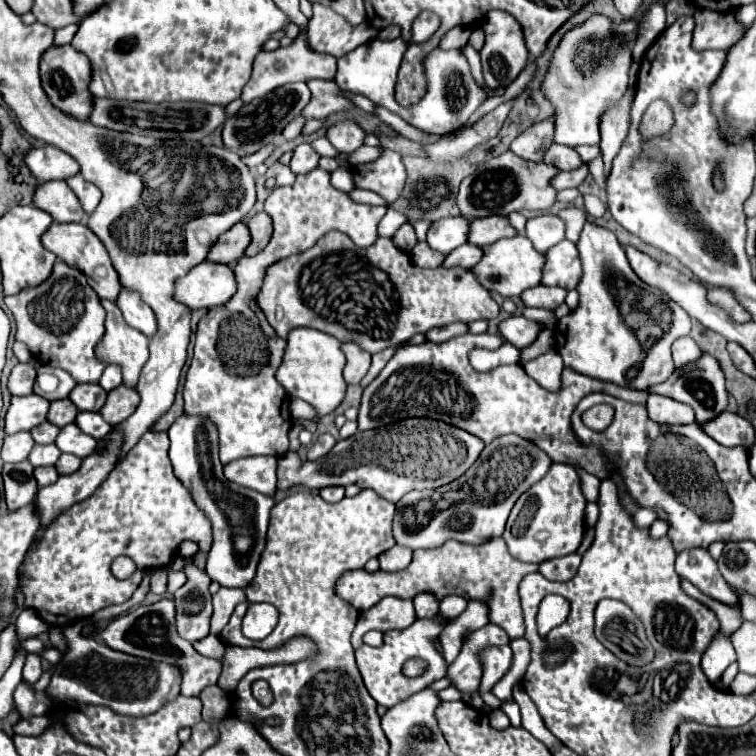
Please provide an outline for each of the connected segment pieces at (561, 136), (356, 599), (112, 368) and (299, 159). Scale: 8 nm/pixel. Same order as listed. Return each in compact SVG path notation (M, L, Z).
M593 15L587 23L569 31L555 51L551 69L545 75L543 89L557 109L555 143L559 145L599 145L597 115L601 115L601 109L621 97L621 93L625 93L627 89L631 53L621 53L621 61L613 61L613 65L609 65L609 61L605 61L605 49L613 45L613 39L607 37L609 33L611 21L603 15Z
M493 537L483 545L467 545L449 539L435 549L417 549L411 565L397 573L365 573L363 569L357 569L357 573L345 573L345 577L337 583L337 593L341 593L341 597L345 597L345 601L355 605L359 611L371 609L389 595L413 599L419 593L431 593L437 601L447 595L459 595L467 601L483 599L489 603L489 623L505 629L511 639L519 639L525 635L525 623L517 587L525 575L535 571L537 565L521 563L509 555L503 537Z
M109 365L105 371L103 371L103 375L101 375L101 381L99 381L99 385L105 389L105 391L111 391L111 389L115 389L117 385L121 385L121 367L119 365Z
M303 143L303 145L299 145L299 147L295 149L295 155L293 155L293 159L291 159L291 171L293 171L295 175L299 175L299 173L309 173L311 169L317 167L319 159L321 159L321 155L319 155L309 143Z

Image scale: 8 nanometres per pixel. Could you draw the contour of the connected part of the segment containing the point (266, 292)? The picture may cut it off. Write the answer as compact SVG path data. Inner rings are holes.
M329 231L311 249L271 265L257 301L281 339L287 339L291 329L313 327L343 343L353 341L369 353L453 321L471 323L499 315L499 305L471 269L423 269L389 237L361 249L341 231Z

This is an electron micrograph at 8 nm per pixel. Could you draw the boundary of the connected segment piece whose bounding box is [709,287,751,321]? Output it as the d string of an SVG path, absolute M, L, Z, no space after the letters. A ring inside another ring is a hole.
M721 287L709 289L709 301L713 301L715 305L721 305L721 309L725 309L733 317L745 317L745 321L751 321L749 311L745 311L745 307L737 301L737 297L727 289L721 289Z

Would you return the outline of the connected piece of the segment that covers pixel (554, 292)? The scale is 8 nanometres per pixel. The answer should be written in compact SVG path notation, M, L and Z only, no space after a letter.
M537 285L533 289L527 289L521 295L521 301L527 307L545 307L545 309L557 309L564 303L567 297L567 289L561 287L547 287L547 285Z

